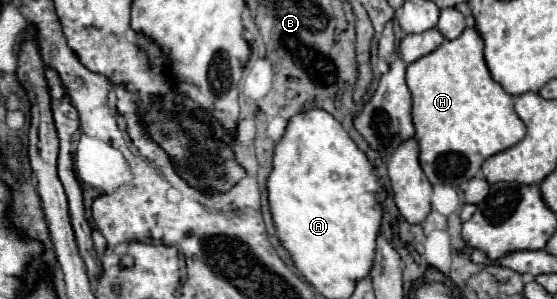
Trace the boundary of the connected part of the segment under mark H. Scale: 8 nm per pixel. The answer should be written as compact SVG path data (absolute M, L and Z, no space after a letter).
M465 28L465 32L455 40L445 40L441 48L433 50L429 56L415 60L407 66L407 86L413 94L413 124L415 138L419 142L419 162L431 184L445 184L451 188L461 188L461 184L475 178L481 164L497 152L511 148L525 136L525 124L513 110L513 96L509 96L489 74L483 58L483 38L475 28Z

